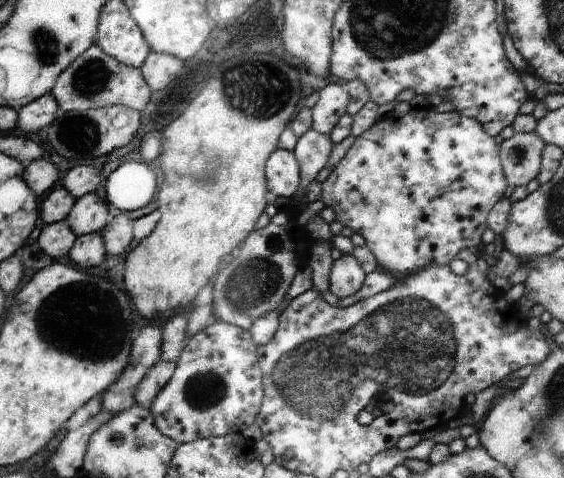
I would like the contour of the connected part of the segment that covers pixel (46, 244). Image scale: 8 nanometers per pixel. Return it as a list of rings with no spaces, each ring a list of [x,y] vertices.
[[[61,221],[55,225],[47,225],[41,233],[41,249],[57,259],[57,257],[69,257],[73,247],[77,245],[77,235],[73,233],[69,221]]]

